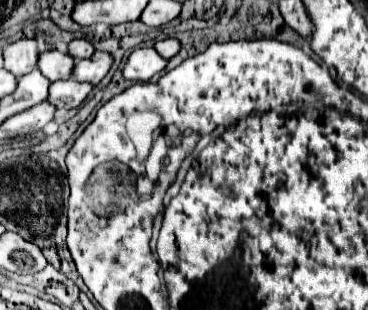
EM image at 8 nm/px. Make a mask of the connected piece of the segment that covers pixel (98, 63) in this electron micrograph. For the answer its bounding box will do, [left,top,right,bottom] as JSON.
[73,51,113,85]

